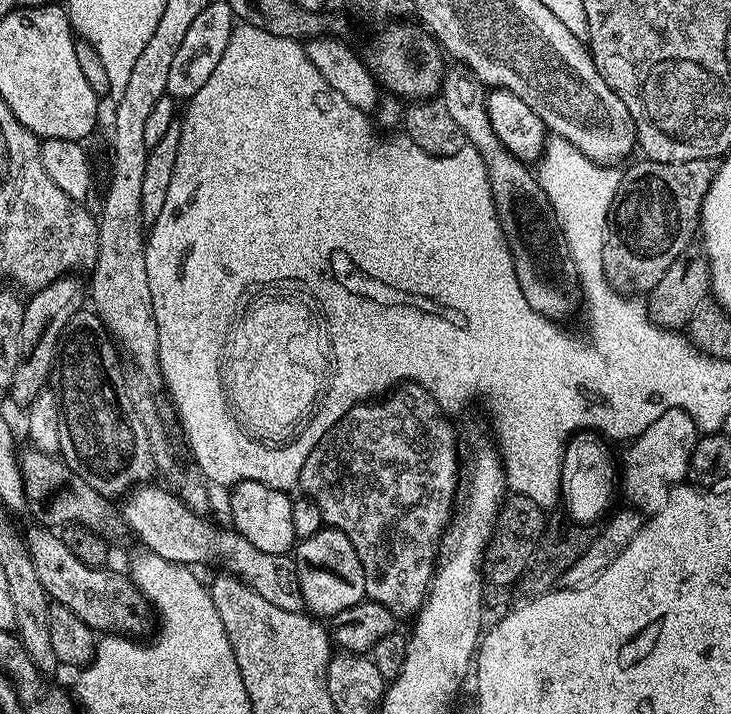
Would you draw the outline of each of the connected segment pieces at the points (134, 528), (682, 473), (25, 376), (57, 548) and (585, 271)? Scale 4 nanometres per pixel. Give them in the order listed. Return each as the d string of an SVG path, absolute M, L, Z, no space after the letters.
M145 482L131 489L123 497L124 505L121 503L118 508L127 531L136 532L147 551L175 564L221 564L225 573L249 584L255 592L262 594L262 598L266 598L266 602L282 606L282 610L305 611L300 576L296 573L296 561L291 555L266 554L258 550L258 546L246 542L246 538L231 527L215 528L210 521L204 520L208 518L190 511L175 491L164 488L159 488L156 482Z
M680 408L666 410L666 414L662 414L662 418L658 418L658 422L650 422L650 426L646 426L646 430L642 430L642 434L627 445L628 453L624 456L624 492L632 499L629 501L645 514L662 510L662 506L666 506L666 502L670 498L670 490L677 484L685 483L686 477L689 475L690 458L697 439L696 423L690 418L690 414L686 414Z
M65 274L50 282L45 288L37 288L27 297L22 314L22 334L18 339L22 342L22 350L18 353L18 366L14 370L14 382L10 399L16 404L27 406L38 398L43 388L49 387L56 349L60 346L60 338L72 324L72 315L81 311L86 304L86 284L76 274Z
M32 526L26 547L32 556L34 570L38 570L38 582L42 582L49 601L66 606L66 610L74 610L74 614L78 614L93 633L143 637L140 635L148 628L150 605L125 573L123 576L120 572L111 572L108 566L86 566L86 562L74 558L74 554L66 550L66 542L62 542L48 526Z
M549 135L544 146L544 155L540 157L534 171L542 190L548 195L548 203L552 206L552 215L562 233L563 243L571 259L572 256L576 259L576 272L580 275L585 306L592 308L595 304L620 304L624 300L626 307L634 307L637 297L612 289L602 262L604 232L608 228L608 209L612 207L612 199L620 185L621 169L596 164L566 138Z

